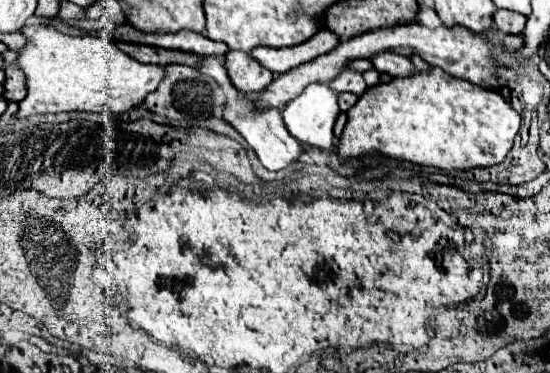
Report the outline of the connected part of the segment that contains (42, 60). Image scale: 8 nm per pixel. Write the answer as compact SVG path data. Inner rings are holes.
M25 26L21 30L27 38L25 48L19 52L19 68L27 76L29 94L23 102L19 102L17 118L27 118L33 114L49 114L49 112L113 112L123 114L131 108L139 106L147 94L157 90L161 78L165 76L165 68L157 64L141 64L121 52L115 44L105 42L95 36L69 36L61 34L53 26Z

